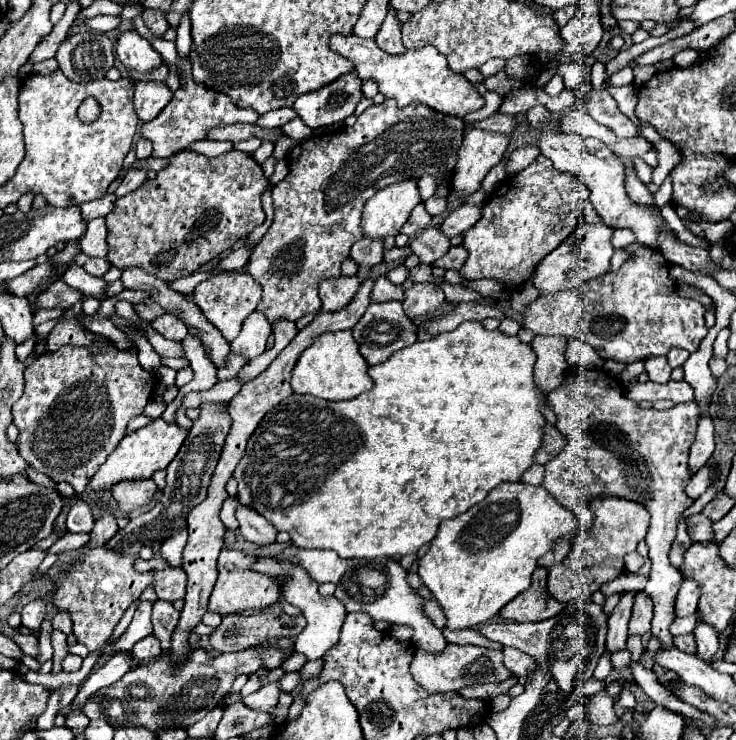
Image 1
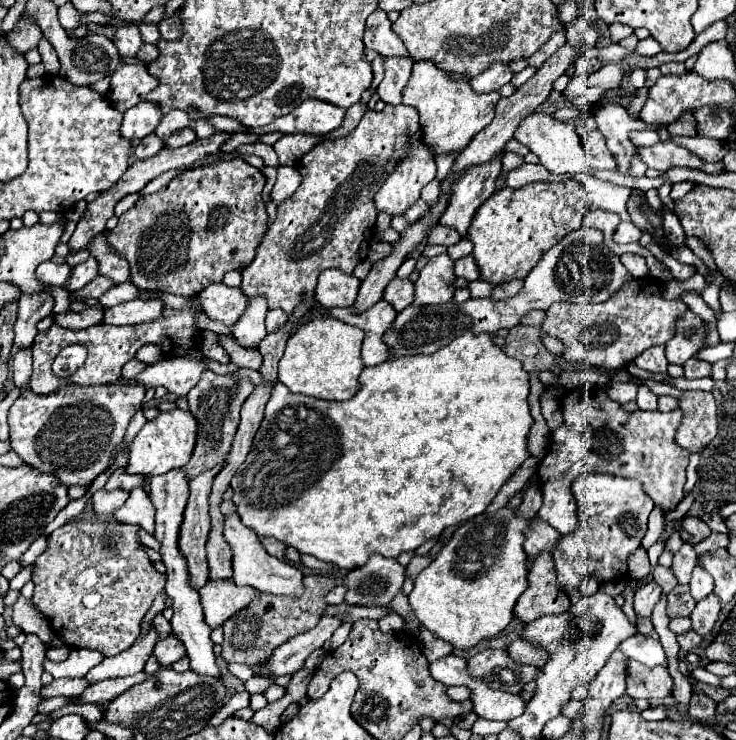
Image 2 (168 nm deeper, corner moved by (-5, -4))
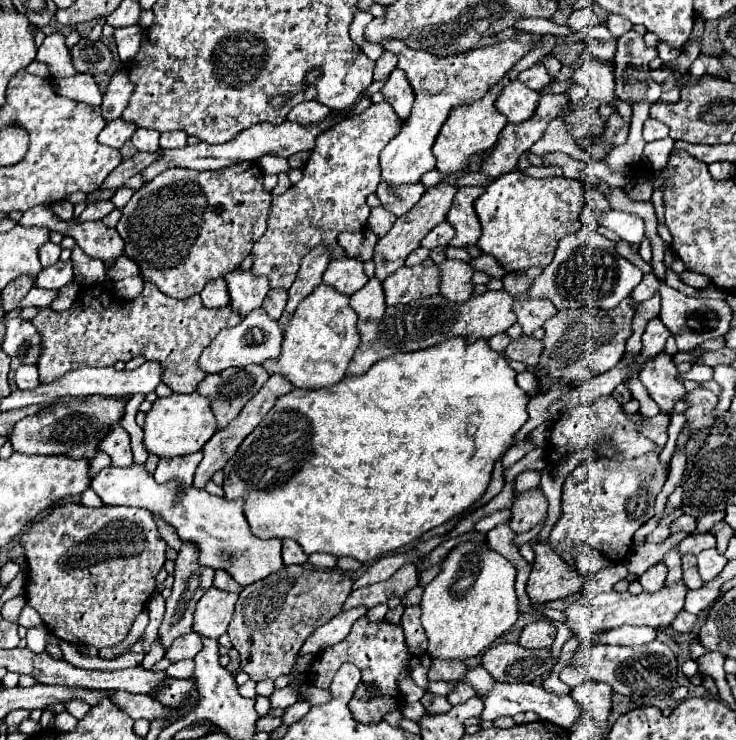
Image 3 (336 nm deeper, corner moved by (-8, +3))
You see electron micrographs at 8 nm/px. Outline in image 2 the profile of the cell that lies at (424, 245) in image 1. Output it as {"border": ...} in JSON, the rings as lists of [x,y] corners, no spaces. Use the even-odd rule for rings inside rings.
{"border":[[[443,253],[421,269],[419,279],[415,281],[415,301],[417,305],[443,305],[453,301],[455,293],[455,273],[453,259]]]}

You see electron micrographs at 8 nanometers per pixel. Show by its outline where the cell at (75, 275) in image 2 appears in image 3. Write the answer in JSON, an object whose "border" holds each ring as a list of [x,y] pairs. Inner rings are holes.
{"border":[[[66,260],[66,262],[56,262],[54,266],[48,266],[40,272],[40,278],[36,278],[34,286],[38,288],[62,288],[66,286],[68,282],[74,280],[74,266],[72,266],[72,260]]]}

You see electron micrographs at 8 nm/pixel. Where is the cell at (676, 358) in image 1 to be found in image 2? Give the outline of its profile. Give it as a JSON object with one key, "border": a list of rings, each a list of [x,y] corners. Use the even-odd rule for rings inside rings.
{"border":[[[691,309],[689,313],[681,313],[681,317],[677,317],[677,333],[667,343],[669,363],[683,365],[687,359],[695,357],[707,337],[709,327],[699,315],[695,315]]]}

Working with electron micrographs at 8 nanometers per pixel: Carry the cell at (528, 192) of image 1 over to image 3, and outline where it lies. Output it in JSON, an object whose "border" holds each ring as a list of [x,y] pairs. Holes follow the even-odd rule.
{"border":[[[512,170],[496,178],[476,200],[476,216],[482,224],[482,236],[476,246],[494,256],[508,272],[526,272],[528,268],[546,268],[558,242],[580,228],[580,214],[586,188],[574,178],[532,178]]]}

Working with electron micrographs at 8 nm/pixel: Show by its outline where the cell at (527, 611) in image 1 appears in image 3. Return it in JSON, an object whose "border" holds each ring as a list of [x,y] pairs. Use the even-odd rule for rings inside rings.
{"border":[[[548,542],[534,544],[534,566],[526,584],[526,592],[534,604],[546,604],[552,600],[568,598],[576,594],[586,576],[570,568],[552,548]]]}

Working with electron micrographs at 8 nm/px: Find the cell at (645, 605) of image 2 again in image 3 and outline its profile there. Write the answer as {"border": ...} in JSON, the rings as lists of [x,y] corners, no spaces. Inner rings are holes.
{"border":[[[658,562],[658,564],[654,564],[652,568],[648,568],[648,570],[638,578],[638,582],[642,584],[642,588],[644,588],[646,592],[658,592],[660,586],[664,586],[666,572],[668,572],[668,568],[664,566],[664,562]]]}

